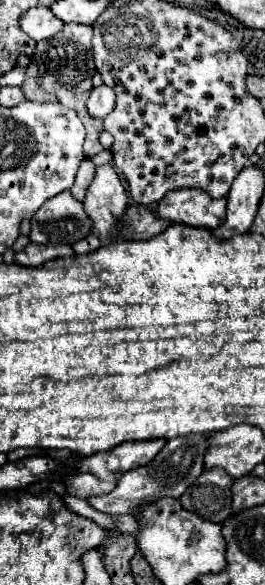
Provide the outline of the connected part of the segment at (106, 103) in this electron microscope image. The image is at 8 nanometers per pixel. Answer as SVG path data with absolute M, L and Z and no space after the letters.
M100 85L92 91L92 95L88 99L88 111L92 117L104 119L114 109L114 101L116 101L114 91L108 85Z

